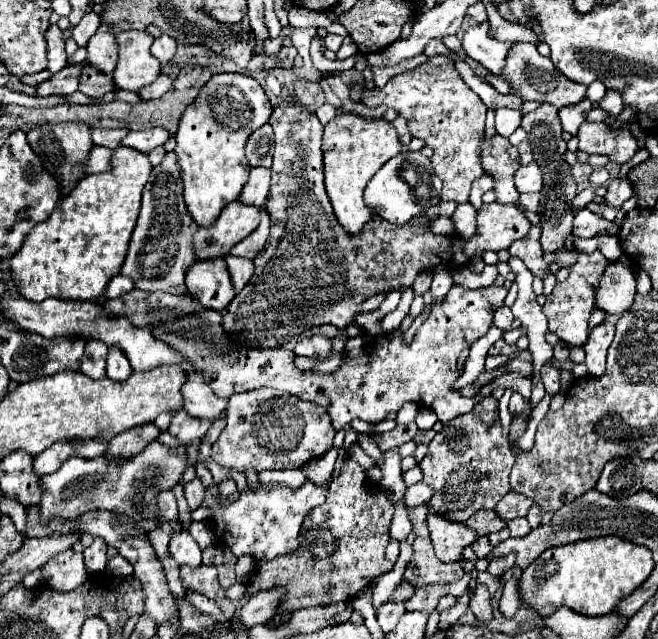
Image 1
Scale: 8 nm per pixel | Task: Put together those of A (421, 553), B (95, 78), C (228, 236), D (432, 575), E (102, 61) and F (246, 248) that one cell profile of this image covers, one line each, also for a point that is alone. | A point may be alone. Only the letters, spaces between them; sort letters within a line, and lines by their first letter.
A D
B
C
E
F

